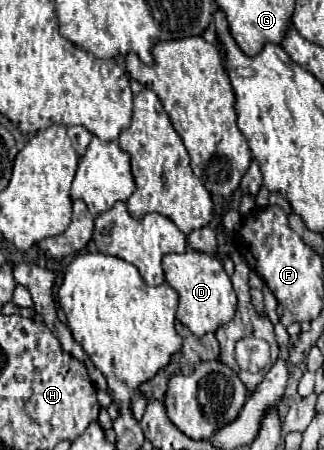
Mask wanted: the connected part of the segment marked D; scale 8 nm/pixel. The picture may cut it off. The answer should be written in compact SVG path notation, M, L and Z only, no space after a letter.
M187 249L185 253L169 253L163 257L165 281L179 293L177 321L181 321L197 337L215 333L221 325L231 321L237 309L237 297L231 287L231 279L223 269L223 263L207 253Z

